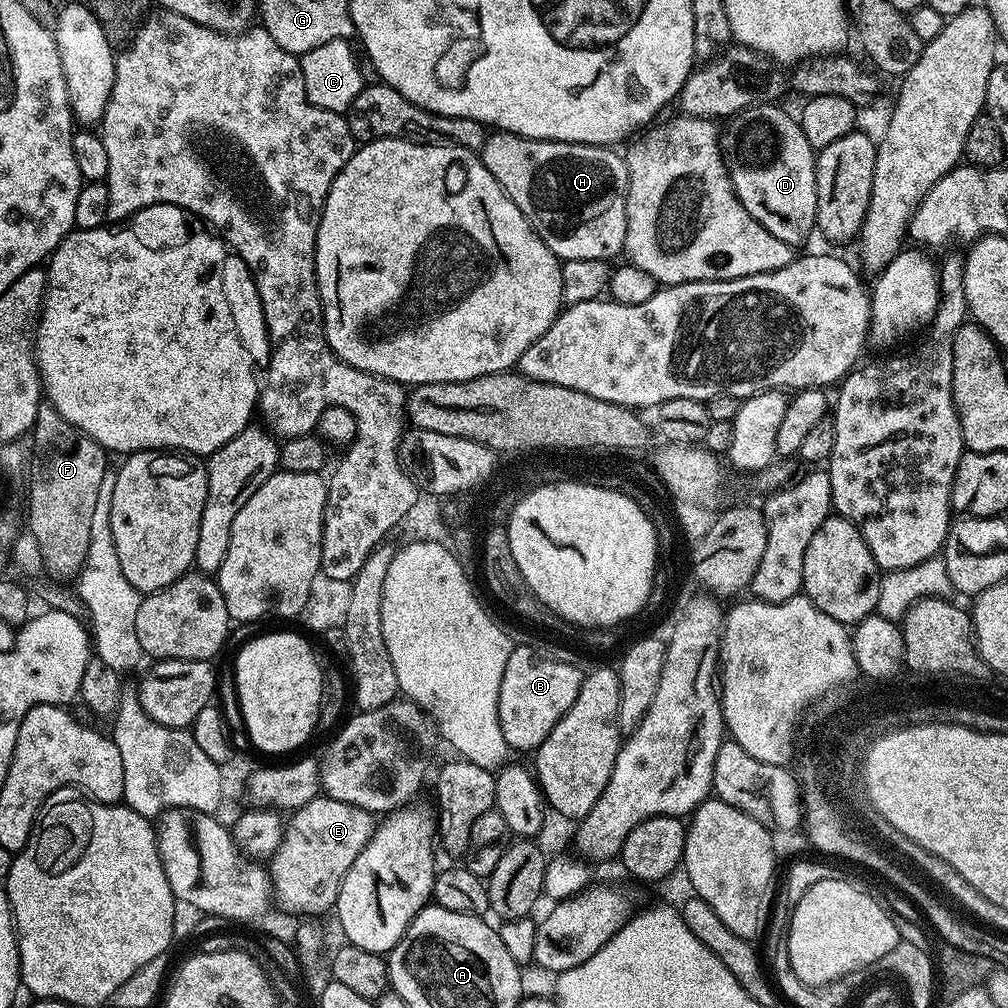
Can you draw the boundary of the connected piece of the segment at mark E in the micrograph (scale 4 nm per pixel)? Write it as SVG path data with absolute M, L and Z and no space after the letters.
M326 795L315 796L306 806L295 809L287 817L284 824L282 842L270 861L270 888L274 893L274 900L281 904L288 912L300 916L296 918L316 918L327 910L335 909L336 899L340 893L342 882L354 866L354 858L362 854L366 842L370 842L374 831L373 813L362 810L358 806L350 806L346 802L338 802Z

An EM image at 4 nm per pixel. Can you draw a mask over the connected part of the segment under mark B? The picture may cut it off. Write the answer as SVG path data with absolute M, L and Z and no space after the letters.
M530 646L513 647L498 694L498 718L509 749L531 753L554 730L556 723L574 706L585 673L558 661L536 661Z

